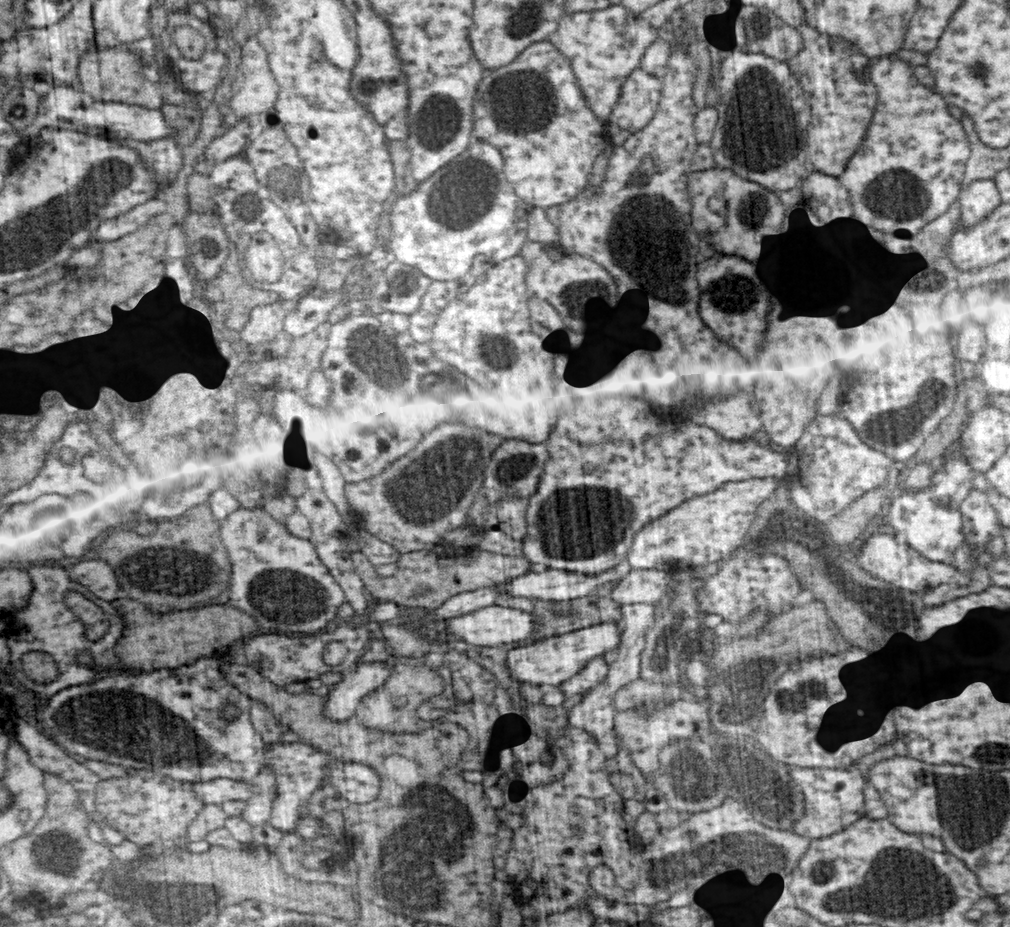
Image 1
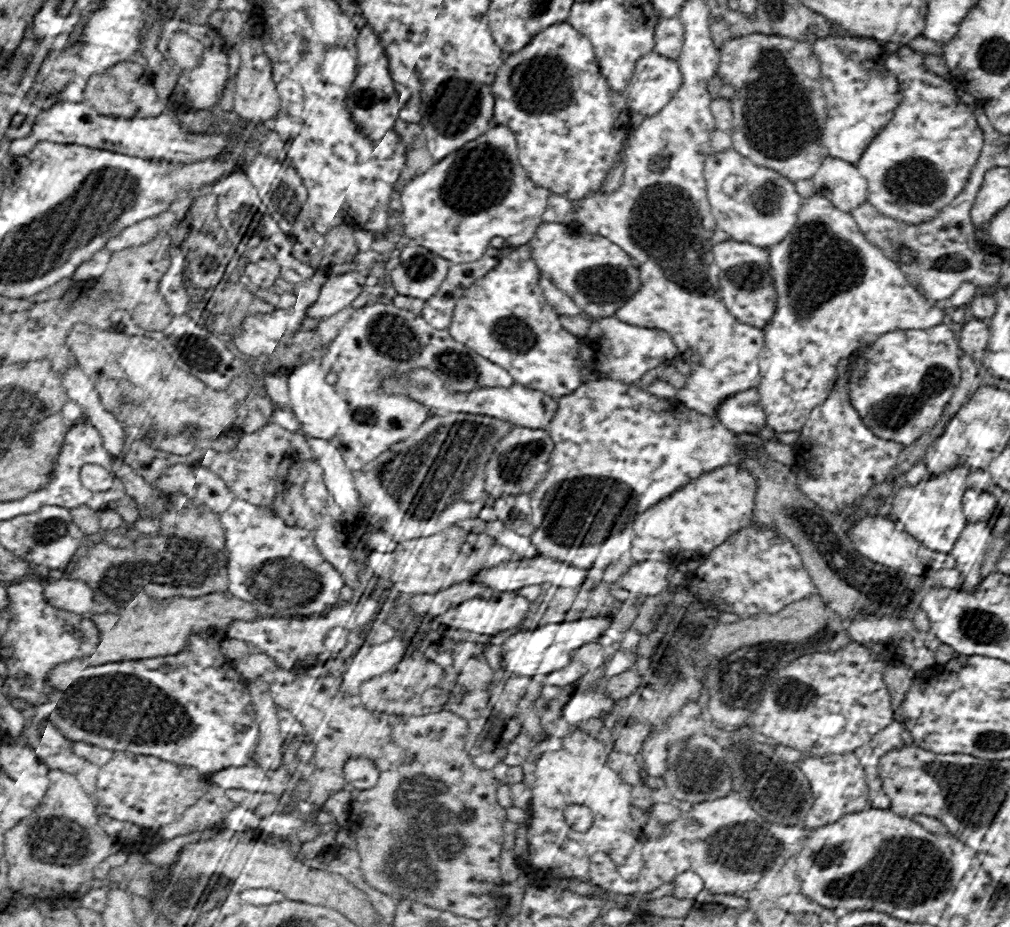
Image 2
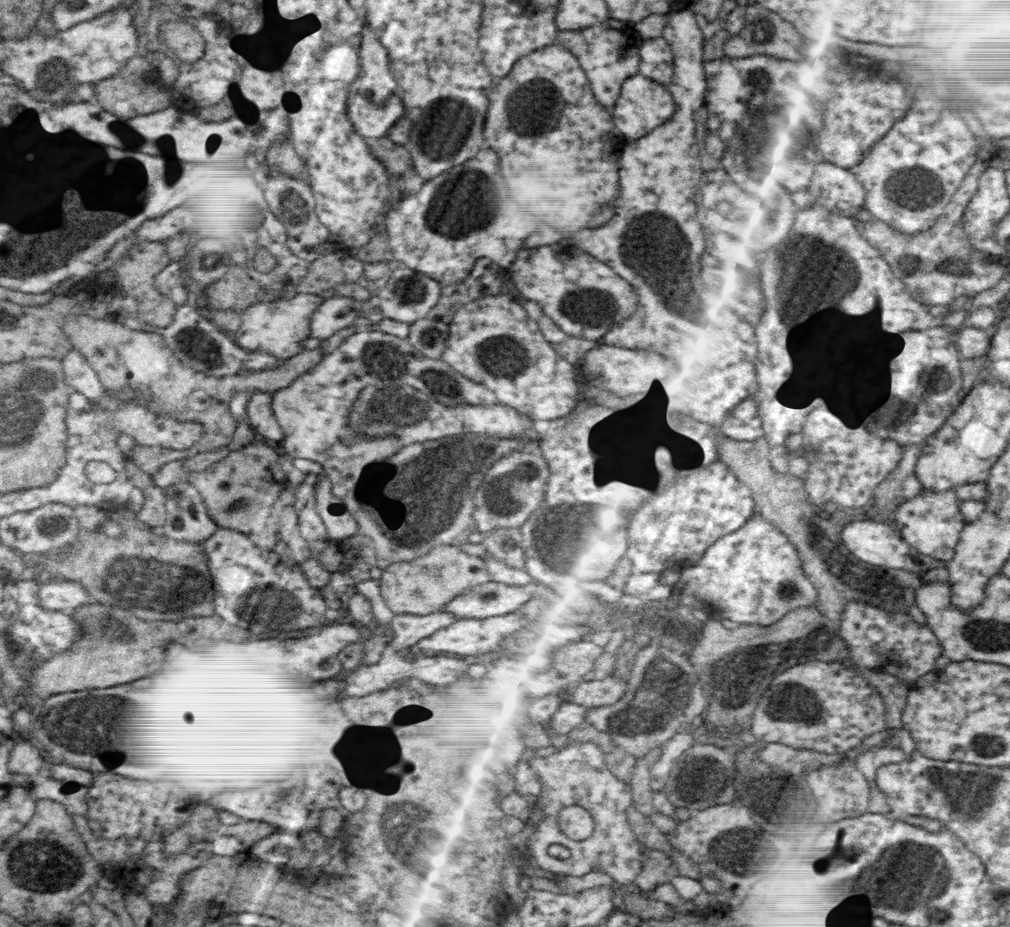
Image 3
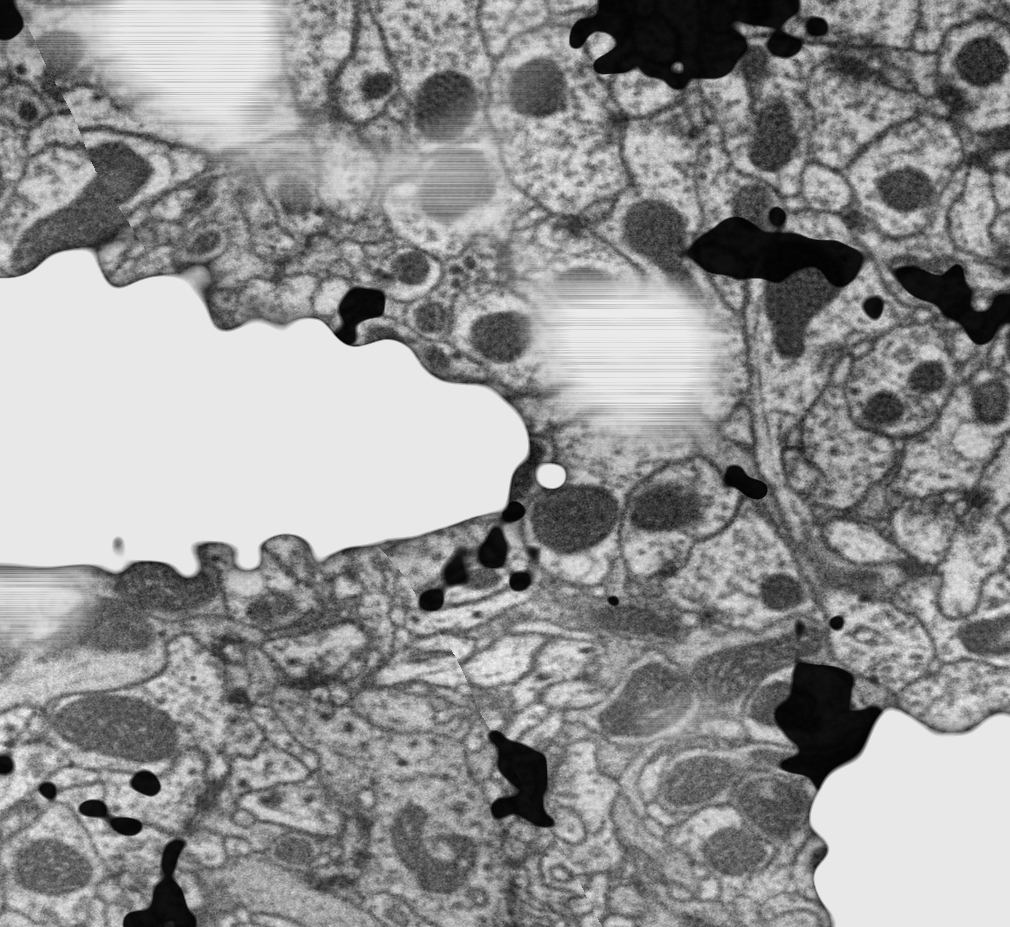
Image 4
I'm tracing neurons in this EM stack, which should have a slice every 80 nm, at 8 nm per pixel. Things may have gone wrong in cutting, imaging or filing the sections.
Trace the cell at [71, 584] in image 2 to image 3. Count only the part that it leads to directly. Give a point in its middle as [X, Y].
[68, 596]

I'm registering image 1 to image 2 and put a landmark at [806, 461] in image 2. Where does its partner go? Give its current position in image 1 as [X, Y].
[805, 473]

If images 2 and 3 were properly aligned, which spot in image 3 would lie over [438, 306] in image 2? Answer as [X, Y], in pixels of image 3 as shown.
[426, 330]

